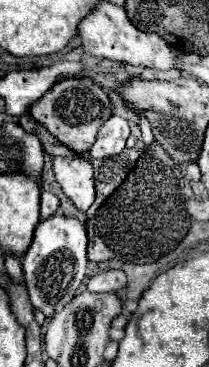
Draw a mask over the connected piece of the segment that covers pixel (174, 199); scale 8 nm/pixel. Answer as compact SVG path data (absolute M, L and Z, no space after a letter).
M154 143L146 147L136 167L104 201L96 217L86 221L88 259L96 263L110 259L128 263L154 263L166 253L174 251L188 229L190 215L186 211L182 173L168 153Z

